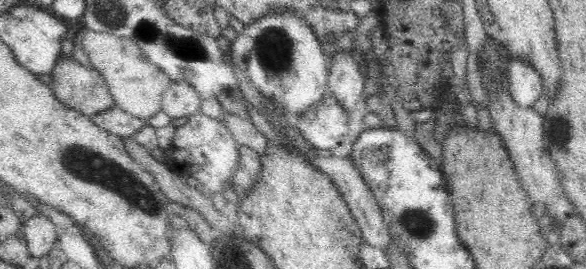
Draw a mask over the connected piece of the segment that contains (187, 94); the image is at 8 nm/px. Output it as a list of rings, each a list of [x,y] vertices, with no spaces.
[[[171,81],[162,94],[161,109],[172,119],[190,117],[200,110],[200,95],[188,81]]]

